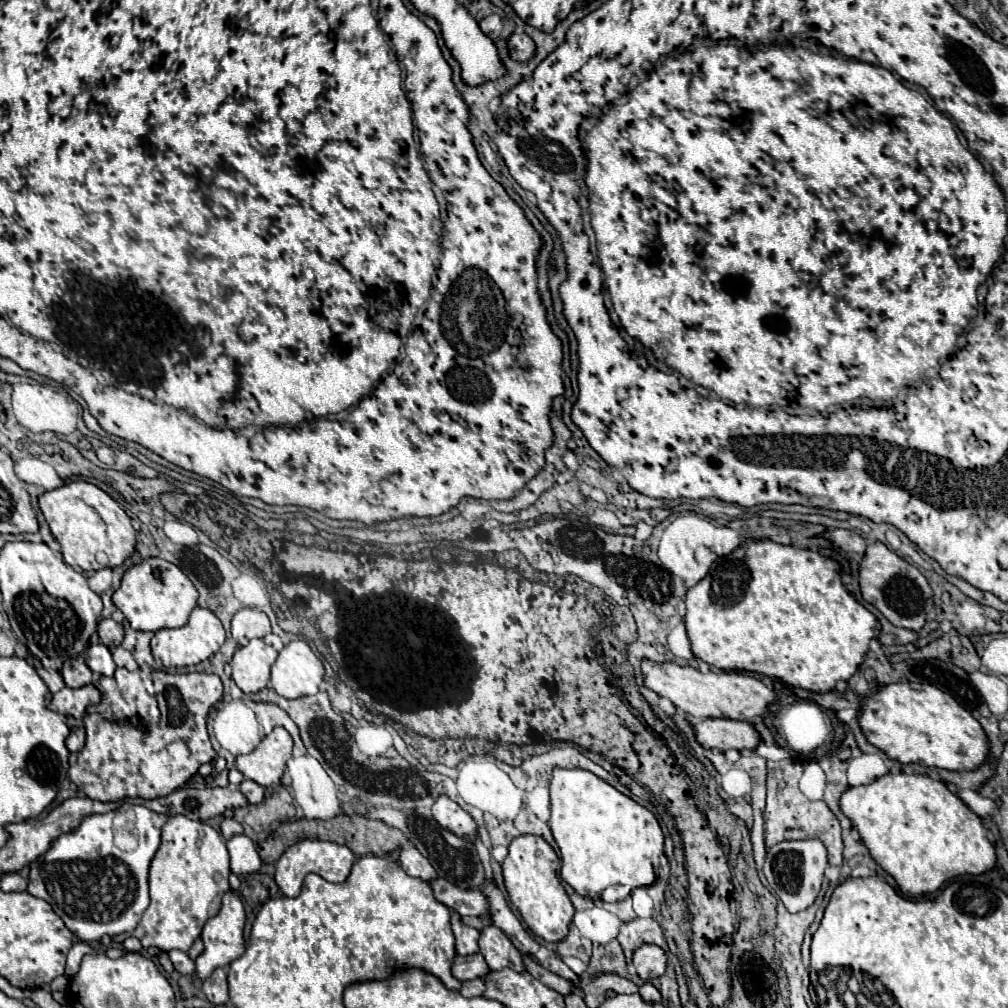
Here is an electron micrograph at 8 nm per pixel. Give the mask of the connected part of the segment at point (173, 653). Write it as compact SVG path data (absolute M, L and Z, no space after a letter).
M196 607L190 613L190 619L184 627L160 629L160 631L154 633L152 655L164 667L188 667L188 665L196 665L196 663L212 657L224 645L224 639L226 639L226 633L224 633L224 627L222 627L220 619L212 611Z

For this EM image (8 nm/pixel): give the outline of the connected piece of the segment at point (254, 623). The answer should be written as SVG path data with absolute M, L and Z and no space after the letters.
M240 609L232 619L232 639L240 645L246 645L254 637L266 637L268 633L270 621L258 609Z

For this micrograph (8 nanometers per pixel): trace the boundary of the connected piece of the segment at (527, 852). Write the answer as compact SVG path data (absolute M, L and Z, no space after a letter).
M520 835L510 843L510 853L502 863L504 885L510 897L510 903L520 911L524 923L532 929L534 935L542 937L544 941L558 943L568 935L568 927L574 915L574 907L560 885L558 877L560 857L554 849L536 835Z

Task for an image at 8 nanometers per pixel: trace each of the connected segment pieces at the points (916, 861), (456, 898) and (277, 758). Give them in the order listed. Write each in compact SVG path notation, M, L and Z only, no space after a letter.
M888 773L868 785L848 787L840 797L840 809L858 829L860 839L868 847L872 859L896 879L906 897L930 895L952 877L964 873L986 873L996 865L996 853L986 837L980 817L972 813L956 793L950 793L942 781L926 775Z
M432 879L428 881L432 887L434 897L446 905L448 909L454 909L458 915L486 915L488 913L488 901L478 889L460 889L458 885L450 883L448 879Z
M276 727L252 753L236 757L236 769L262 787L274 787L280 783L290 755L292 737L284 727Z

